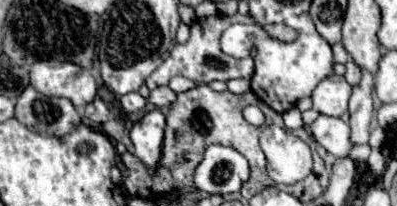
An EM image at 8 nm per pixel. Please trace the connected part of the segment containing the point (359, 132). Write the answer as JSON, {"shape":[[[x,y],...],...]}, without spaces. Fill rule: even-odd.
{"shape":[[[362,71],[362,81],[358,87],[354,87],[350,97],[350,141],[352,145],[364,145],[368,143],[370,135],[370,121],[374,115],[372,107],[372,75],[368,71]]]}

